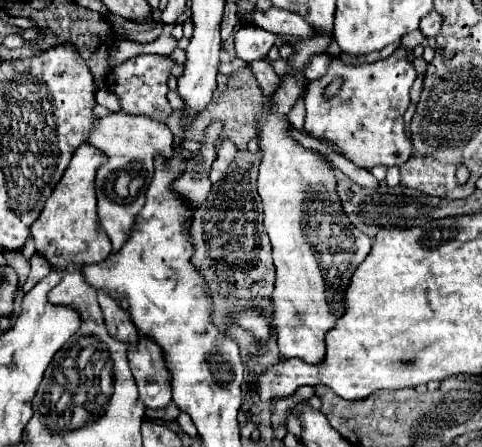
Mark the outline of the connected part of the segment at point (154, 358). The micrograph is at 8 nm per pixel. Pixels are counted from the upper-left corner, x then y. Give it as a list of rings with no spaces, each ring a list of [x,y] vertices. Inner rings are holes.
[[[139,340],[135,348],[129,348],[127,356],[141,402],[153,410],[167,408],[171,402],[171,380],[159,346]]]

